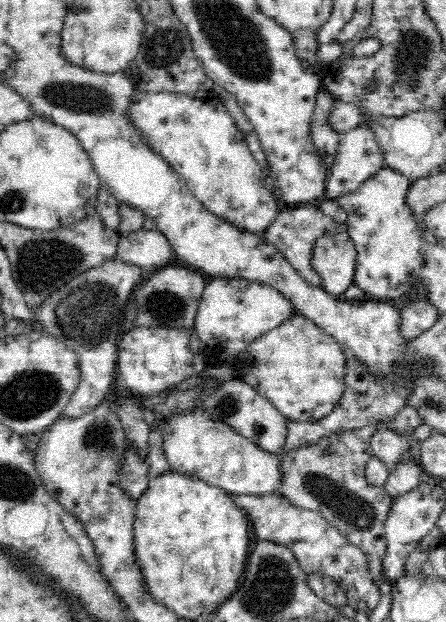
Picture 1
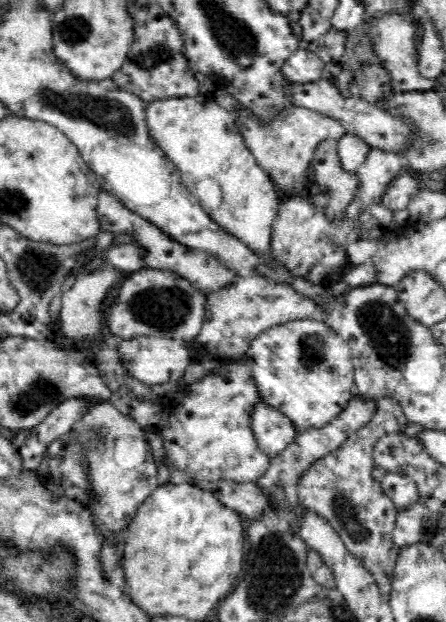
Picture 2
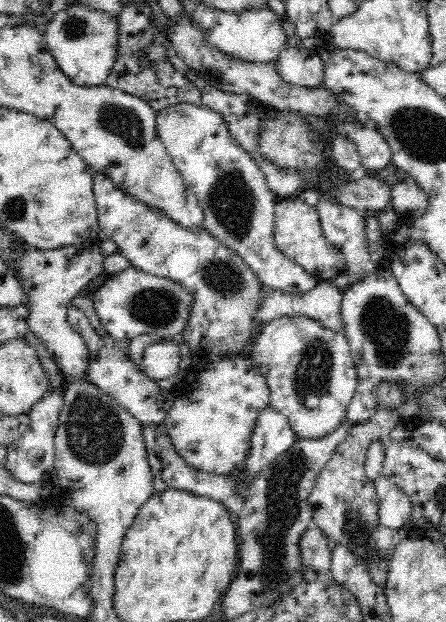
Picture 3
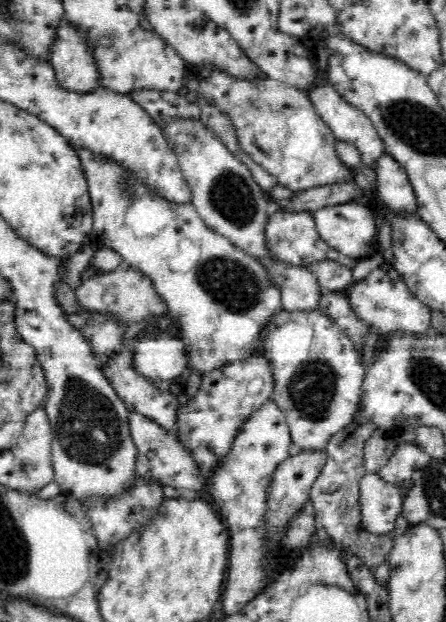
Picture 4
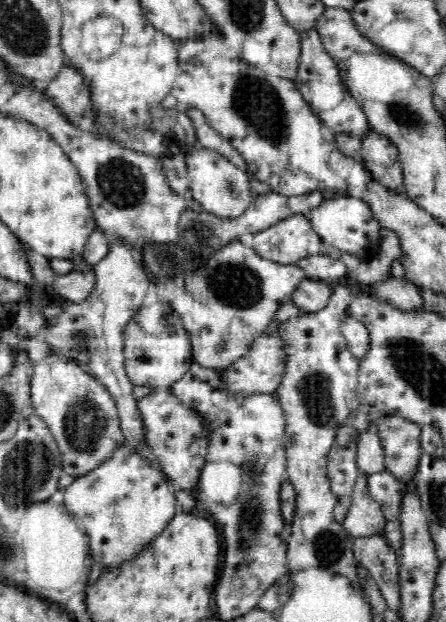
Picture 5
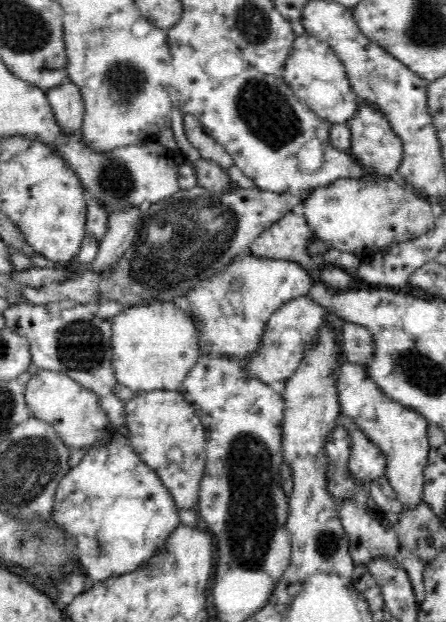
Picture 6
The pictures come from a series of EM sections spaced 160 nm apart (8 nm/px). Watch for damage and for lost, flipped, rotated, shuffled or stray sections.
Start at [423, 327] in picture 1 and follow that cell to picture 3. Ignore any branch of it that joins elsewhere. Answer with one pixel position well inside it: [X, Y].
[428, 288]

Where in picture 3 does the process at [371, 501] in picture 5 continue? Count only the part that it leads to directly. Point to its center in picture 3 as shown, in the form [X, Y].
[397, 510]

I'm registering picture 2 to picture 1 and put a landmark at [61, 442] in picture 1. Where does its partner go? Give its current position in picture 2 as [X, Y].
[63, 445]

